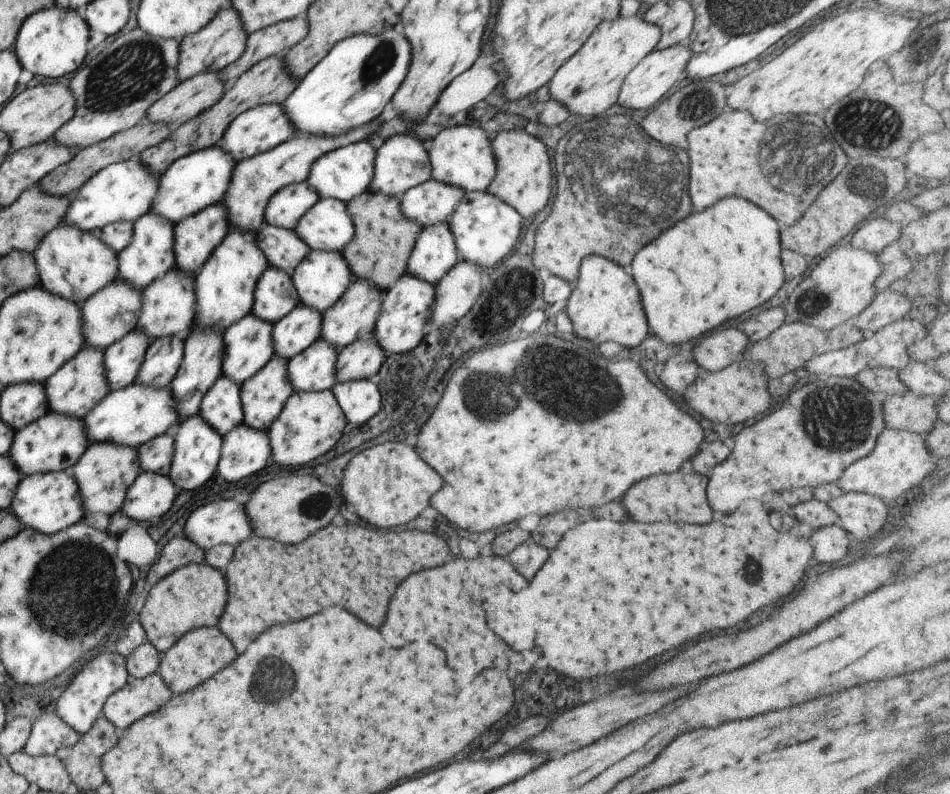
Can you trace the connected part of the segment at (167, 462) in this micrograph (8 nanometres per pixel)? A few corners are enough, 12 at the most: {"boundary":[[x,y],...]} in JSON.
{"boundary":[[175,437],[137,447],[141,471],[169,476]]}

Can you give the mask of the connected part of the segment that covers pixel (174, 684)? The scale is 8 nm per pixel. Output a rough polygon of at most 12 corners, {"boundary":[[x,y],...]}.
{"boundary":[[217,626],[184,633],[159,675],[184,694],[227,667],[236,650]]}

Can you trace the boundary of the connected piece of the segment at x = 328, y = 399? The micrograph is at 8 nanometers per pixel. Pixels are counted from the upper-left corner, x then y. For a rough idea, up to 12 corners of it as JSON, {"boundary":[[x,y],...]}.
{"boundary":[[331,389],[296,391],[267,430],[271,460],[304,466],[347,425]]}

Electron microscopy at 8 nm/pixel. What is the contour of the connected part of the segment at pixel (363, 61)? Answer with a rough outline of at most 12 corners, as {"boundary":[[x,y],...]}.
{"boundary":[[399,27],[342,39],[281,103],[334,136],[390,108],[408,72]]}

